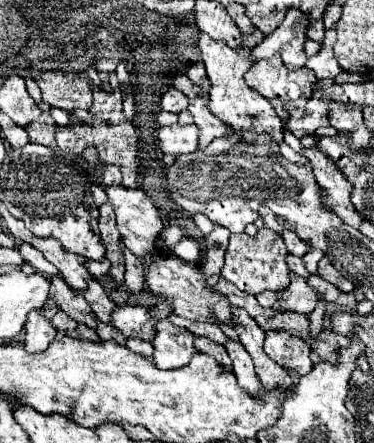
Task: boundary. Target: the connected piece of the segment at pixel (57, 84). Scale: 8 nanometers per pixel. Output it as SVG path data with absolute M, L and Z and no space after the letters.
M52 69L39 75L37 85L43 93L43 103L75 115L81 123L93 123L93 113L89 111L93 97L88 77L81 74L65 77Z

